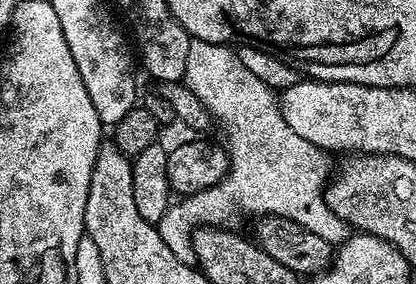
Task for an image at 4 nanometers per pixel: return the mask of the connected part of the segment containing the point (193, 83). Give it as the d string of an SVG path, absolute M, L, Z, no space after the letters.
M192 39L190 55L186 58L183 84L197 95L198 101L202 102L211 119L216 124L220 123L221 130L228 135L226 151L230 167L227 174L214 186L169 203L166 214L162 214L158 225L162 242L166 242L170 250L174 250L178 259L185 262L193 259L192 233L195 229L201 226L228 226L235 216L290 218L303 224L306 230L318 234L318 238L326 238L333 246L348 239L348 223L338 218L338 214L334 214L334 210L330 210L330 206L324 200L325 188L330 179L329 153L306 142L306 138L301 138L294 134L294 130L290 130L286 118L282 118L277 93L270 86L266 86L266 82L262 82L258 74L253 74L251 70L246 70L246 66L242 66L242 58L235 47Z

